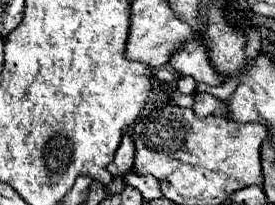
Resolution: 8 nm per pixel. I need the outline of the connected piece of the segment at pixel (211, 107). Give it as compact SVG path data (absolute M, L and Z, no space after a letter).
M197 92L195 94L193 110L195 110L197 116L211 116L211 114L215 114L219 110L219 106L221 106L221 100L217 100L215 96L211 96L207 92L203 92L203 94Z

